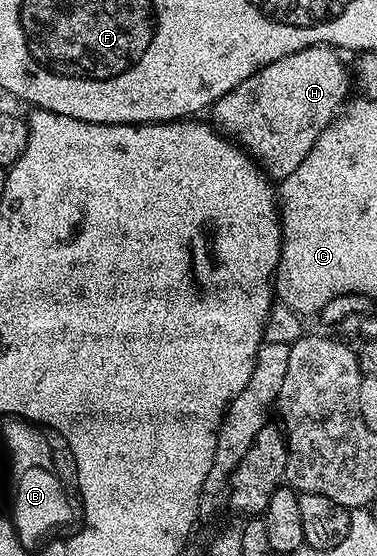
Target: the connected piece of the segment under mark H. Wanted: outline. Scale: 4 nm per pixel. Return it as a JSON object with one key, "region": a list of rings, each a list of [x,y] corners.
{"region":[[[311,46],[254,71],[210,107],[215,129],[245,147],[269,179],[290,176],[349,97],[350,70],[339,56],[331,46]]]}

